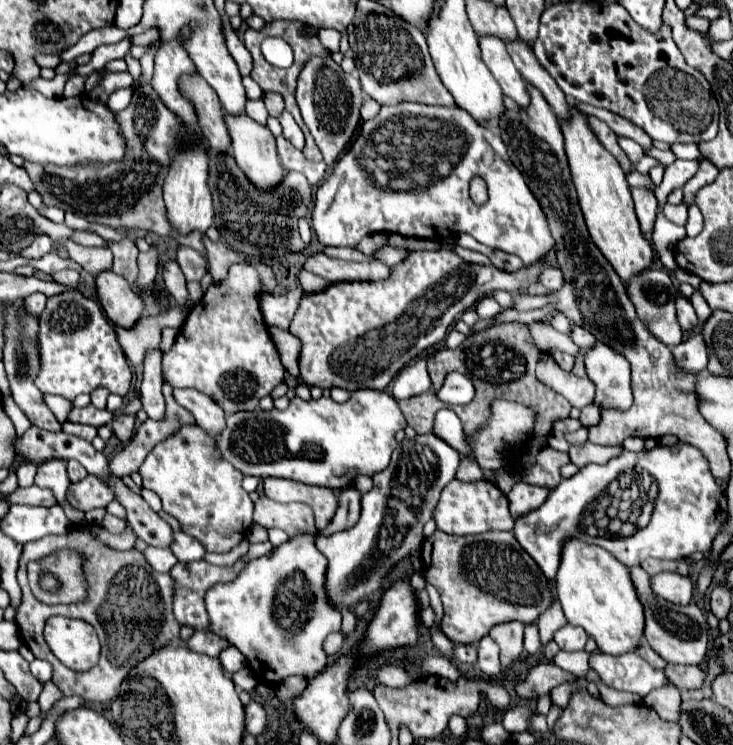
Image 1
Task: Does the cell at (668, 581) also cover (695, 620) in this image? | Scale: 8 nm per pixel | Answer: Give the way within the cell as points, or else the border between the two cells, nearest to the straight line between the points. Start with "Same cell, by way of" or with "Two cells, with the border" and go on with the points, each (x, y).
Two cells, with the border (652, 577), (652, 591), (657, 596), (681, 606), (690, 606), (694, 603)

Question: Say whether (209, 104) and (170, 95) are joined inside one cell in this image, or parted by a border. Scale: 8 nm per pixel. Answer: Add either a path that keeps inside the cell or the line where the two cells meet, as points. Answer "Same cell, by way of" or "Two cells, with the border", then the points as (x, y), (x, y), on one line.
Two cells, with the border (196, 71), (194, 74), (182, 75), (181, 82), (178, 83), (178, 89), (194, 105), (200, 134)

